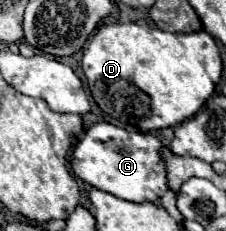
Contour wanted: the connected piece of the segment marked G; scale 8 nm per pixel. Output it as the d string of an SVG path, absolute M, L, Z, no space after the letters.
M94 123L72 151L70 167L76 177L114 197L134 203L156 203L168 191L166 161L160 155L162 147L164 143L150 133L128 131L112 123Z

